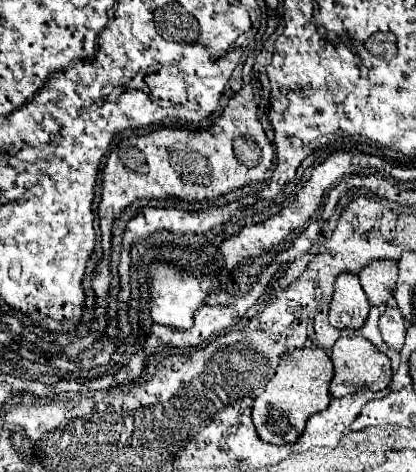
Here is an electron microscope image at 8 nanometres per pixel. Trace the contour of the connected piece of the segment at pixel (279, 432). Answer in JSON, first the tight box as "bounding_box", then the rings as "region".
{"bounding_box":[252,348,334,444],"region":[[[306,348],[306,350],[286,350],[282,354],[278,370],[274,378],[266,384],[266,390],[254,400],[252,406],[252,420],[256,428],[266,428],[264,436],[266,442],[272,444],[292,444],[302,434],[306,420],[322,412],[330,404],[330,380],[334,376],[334,366],[326,350],[322,348]]]}

